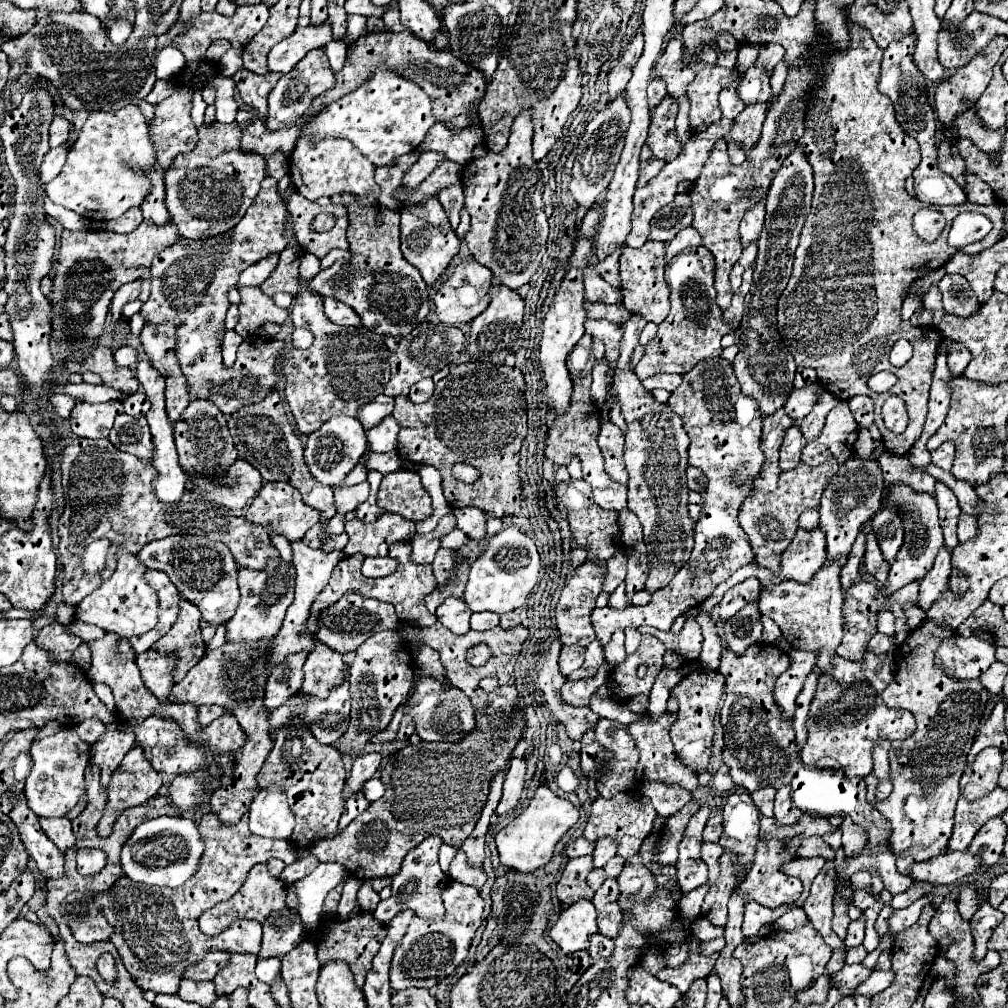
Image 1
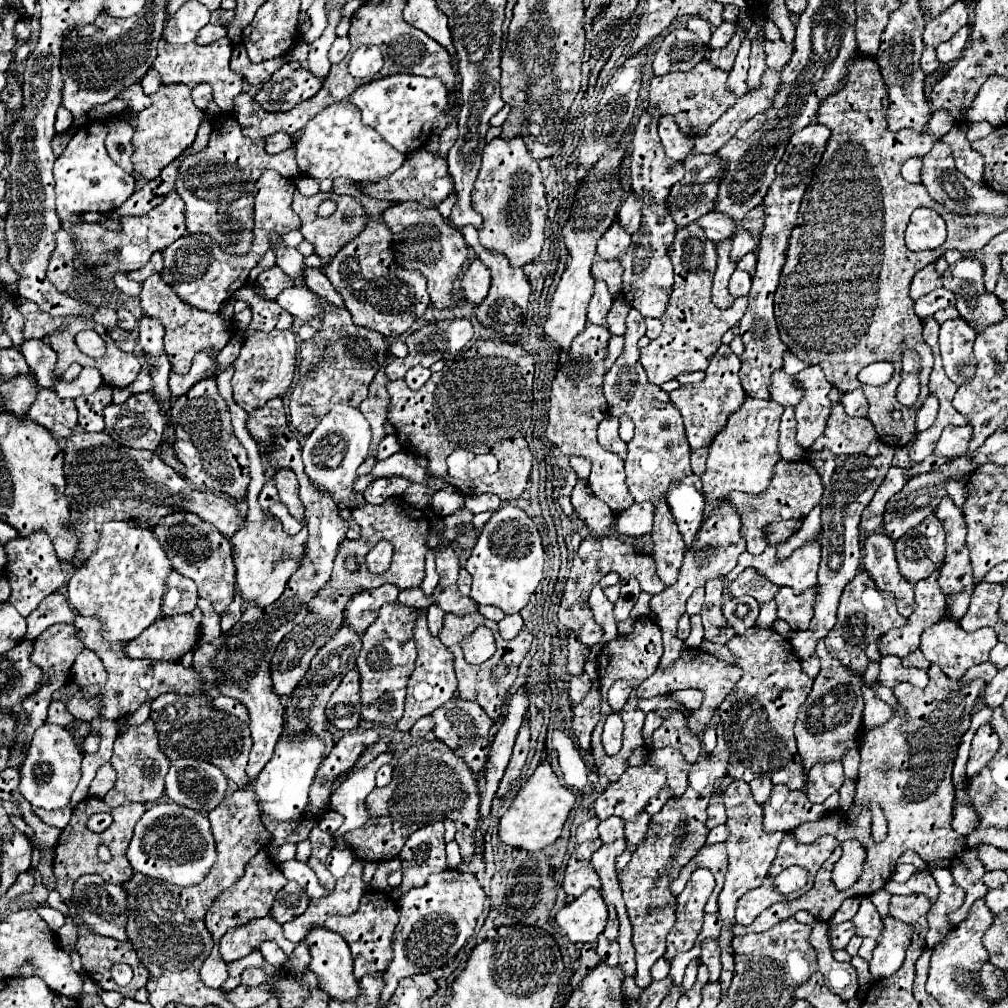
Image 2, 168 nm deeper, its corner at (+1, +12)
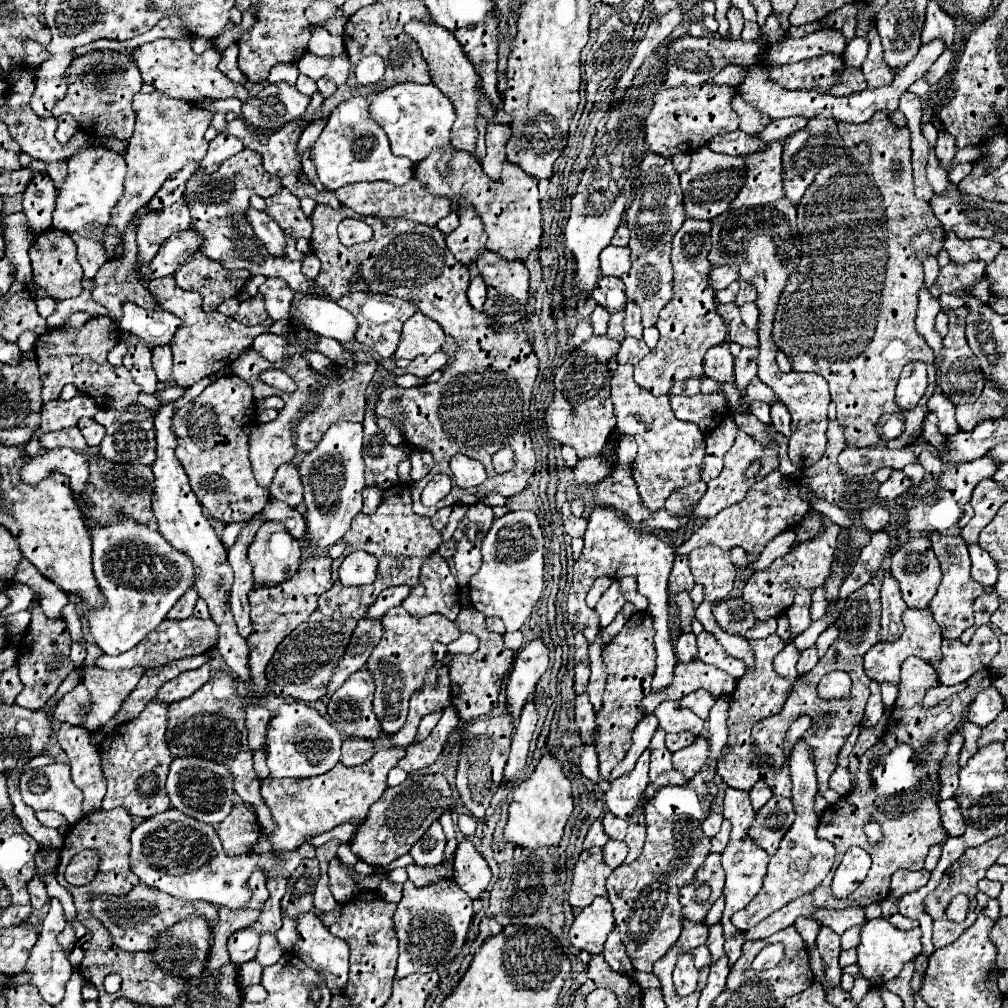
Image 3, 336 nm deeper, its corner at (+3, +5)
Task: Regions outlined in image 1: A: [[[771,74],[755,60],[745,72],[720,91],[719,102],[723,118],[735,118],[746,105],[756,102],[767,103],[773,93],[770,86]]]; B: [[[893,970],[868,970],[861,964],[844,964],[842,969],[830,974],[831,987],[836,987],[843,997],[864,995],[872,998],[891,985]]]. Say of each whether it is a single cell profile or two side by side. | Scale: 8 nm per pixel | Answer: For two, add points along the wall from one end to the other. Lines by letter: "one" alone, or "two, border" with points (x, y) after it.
A: two, border (745, 72), (736, 88), (739, 98), (745, 105)
B: two, border (872, 970), (855, 988), (854, 994)

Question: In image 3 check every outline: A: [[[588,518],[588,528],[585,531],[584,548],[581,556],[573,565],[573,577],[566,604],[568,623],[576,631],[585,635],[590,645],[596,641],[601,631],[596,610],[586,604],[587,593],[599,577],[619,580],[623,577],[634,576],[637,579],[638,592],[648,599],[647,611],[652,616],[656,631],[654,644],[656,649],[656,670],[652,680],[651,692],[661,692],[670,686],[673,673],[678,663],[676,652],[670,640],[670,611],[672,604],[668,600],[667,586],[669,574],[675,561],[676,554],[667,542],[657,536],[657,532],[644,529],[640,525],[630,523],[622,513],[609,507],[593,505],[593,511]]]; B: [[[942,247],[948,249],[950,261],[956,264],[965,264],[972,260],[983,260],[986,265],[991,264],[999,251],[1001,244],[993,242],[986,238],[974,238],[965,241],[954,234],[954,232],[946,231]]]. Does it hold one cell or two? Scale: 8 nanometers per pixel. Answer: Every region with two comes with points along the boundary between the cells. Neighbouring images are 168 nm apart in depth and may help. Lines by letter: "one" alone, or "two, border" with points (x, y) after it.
A: one
B: one

